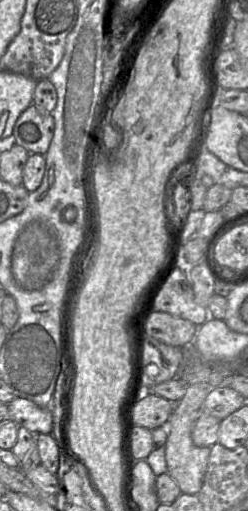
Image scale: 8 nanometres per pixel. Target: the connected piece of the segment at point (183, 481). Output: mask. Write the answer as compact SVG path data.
M208 384L186 386L184 397L173 403L174 409L167 424L168 437L164 445L167 472L177 482L182 493L195 494L200 491L206 473L211 447L198 447L192 440L192 430L201 415L201 406L212 388Z

